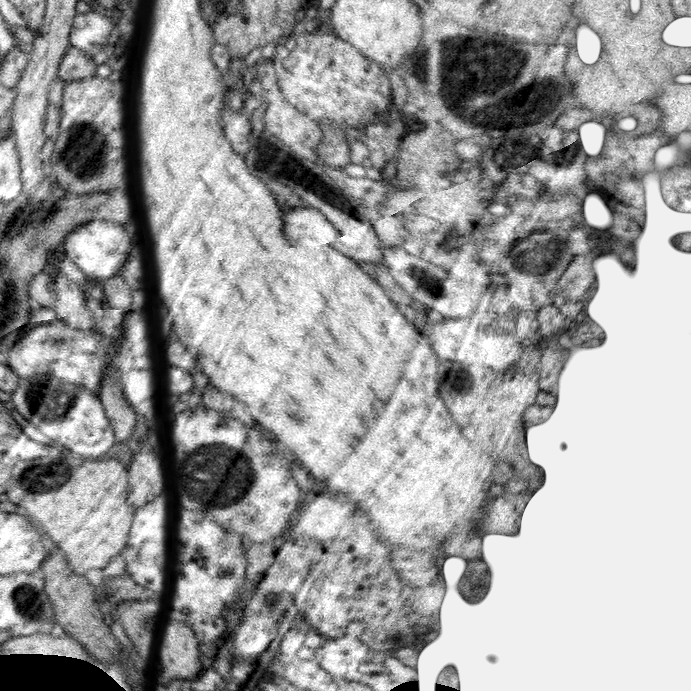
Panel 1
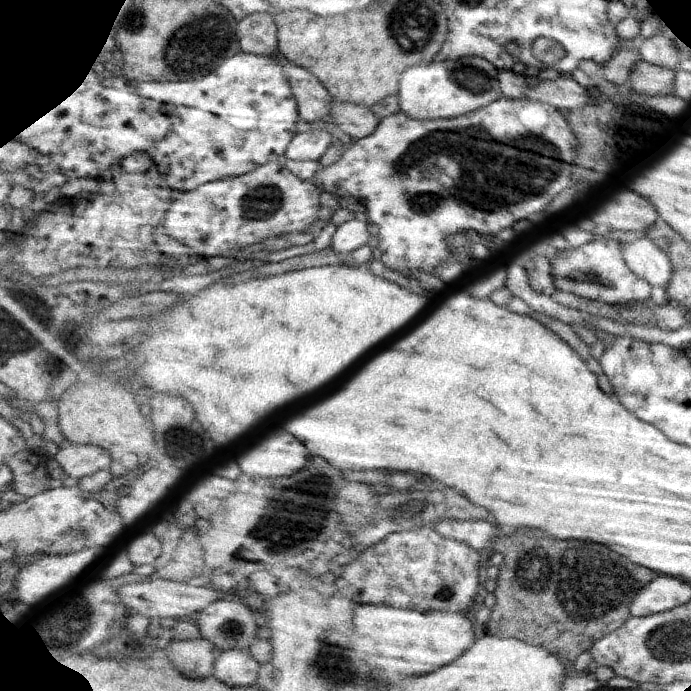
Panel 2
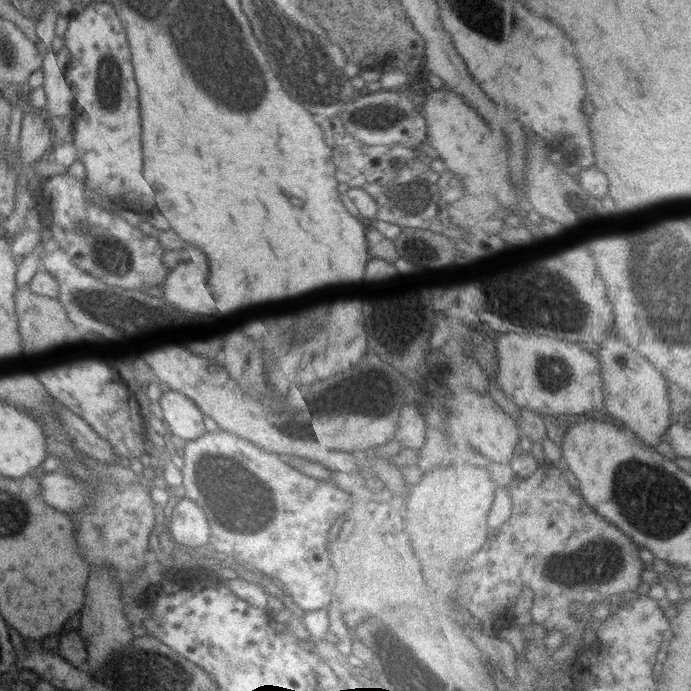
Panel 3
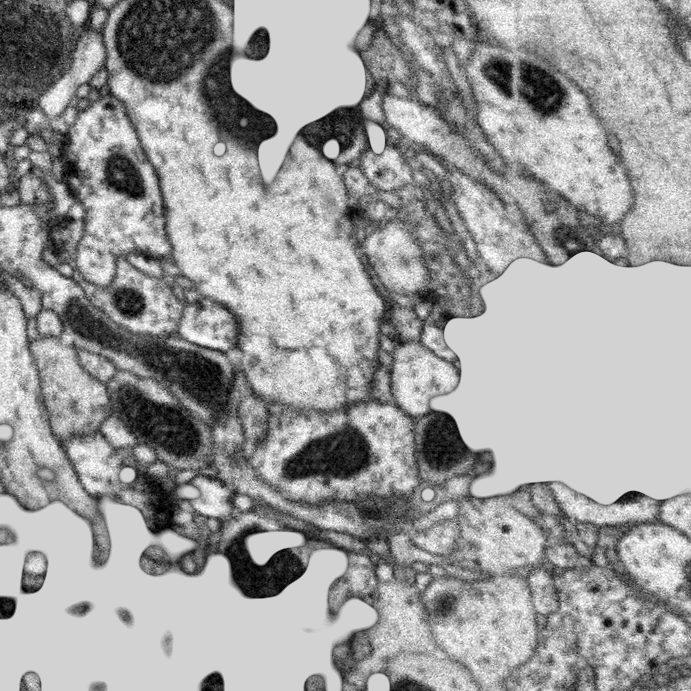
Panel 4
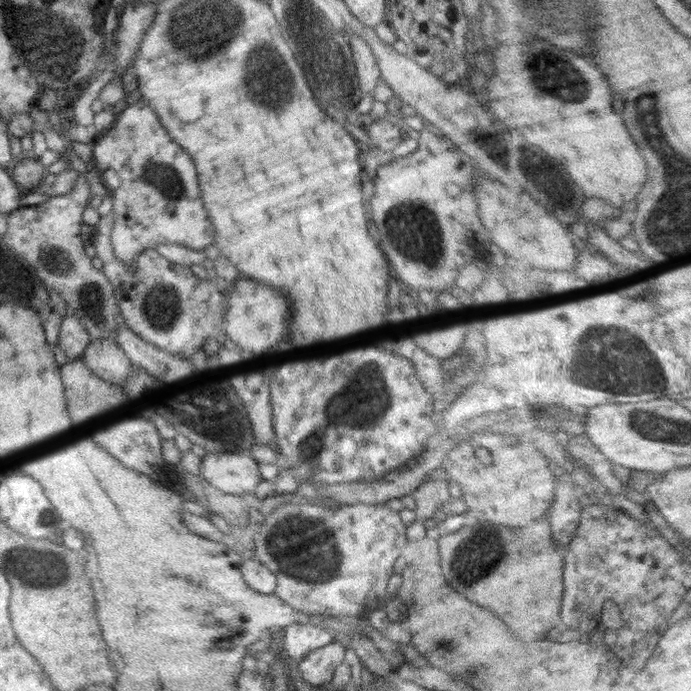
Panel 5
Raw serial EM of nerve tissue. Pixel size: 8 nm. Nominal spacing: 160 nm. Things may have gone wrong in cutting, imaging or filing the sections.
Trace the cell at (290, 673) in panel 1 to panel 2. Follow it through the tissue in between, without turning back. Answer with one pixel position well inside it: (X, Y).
(12, 157)

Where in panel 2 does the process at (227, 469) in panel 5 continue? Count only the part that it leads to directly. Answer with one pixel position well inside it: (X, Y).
(348, 235)

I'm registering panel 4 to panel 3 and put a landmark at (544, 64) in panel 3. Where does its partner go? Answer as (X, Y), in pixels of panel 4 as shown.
(560, 122)

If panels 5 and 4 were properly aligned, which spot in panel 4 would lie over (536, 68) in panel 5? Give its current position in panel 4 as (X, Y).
(536, 98)

